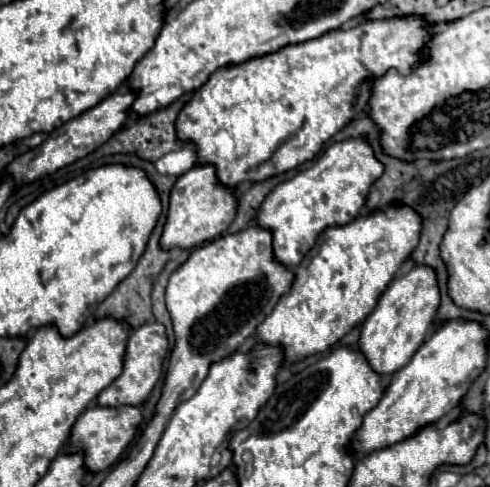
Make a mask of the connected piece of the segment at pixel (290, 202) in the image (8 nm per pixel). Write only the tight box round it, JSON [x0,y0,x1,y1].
[257,137,383,269]

